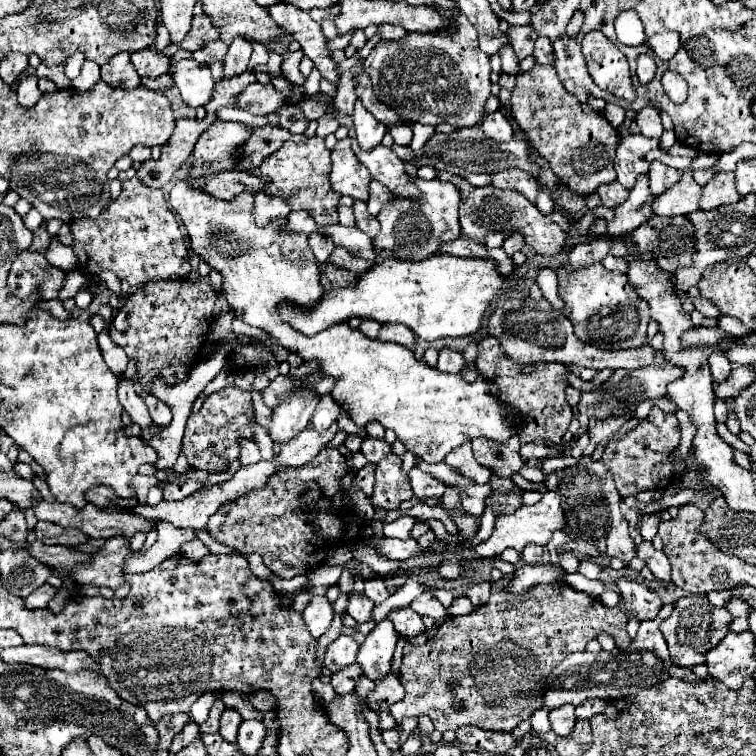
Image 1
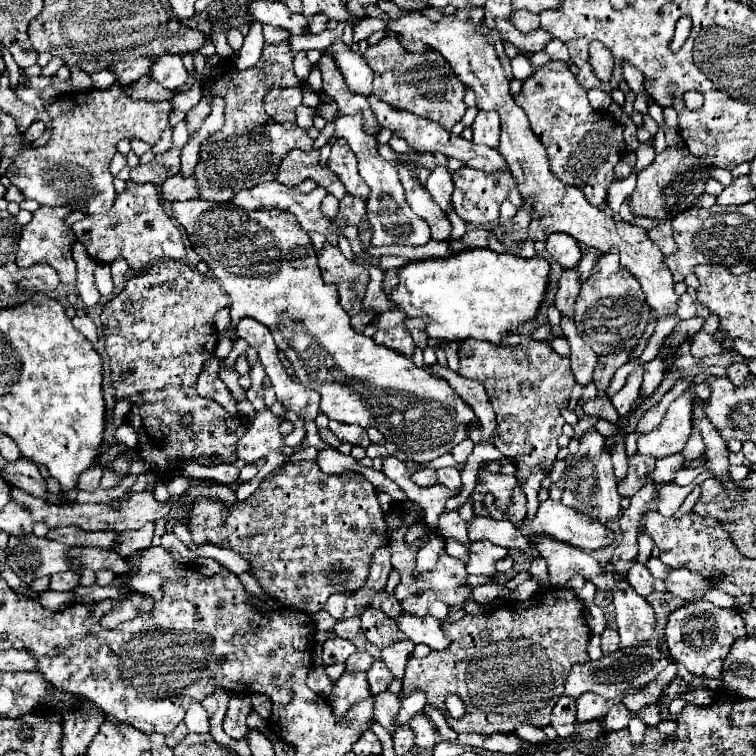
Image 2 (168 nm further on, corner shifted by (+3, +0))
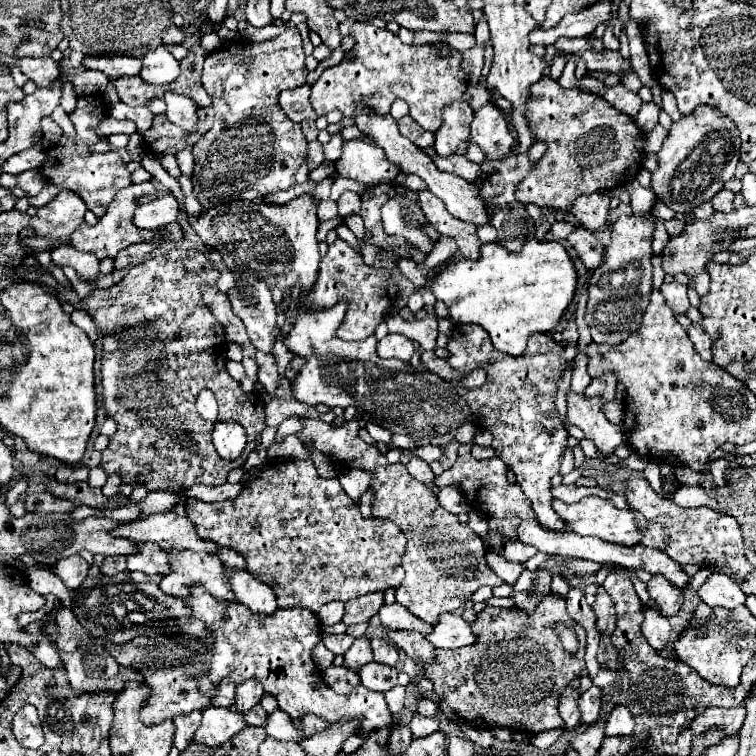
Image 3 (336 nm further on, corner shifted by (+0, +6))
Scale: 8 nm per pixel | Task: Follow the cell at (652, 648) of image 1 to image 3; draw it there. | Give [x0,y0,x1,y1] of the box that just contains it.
[531,729,562,749]

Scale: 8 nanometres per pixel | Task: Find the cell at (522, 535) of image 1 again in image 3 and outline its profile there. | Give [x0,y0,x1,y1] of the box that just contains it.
[552,496,640,546]

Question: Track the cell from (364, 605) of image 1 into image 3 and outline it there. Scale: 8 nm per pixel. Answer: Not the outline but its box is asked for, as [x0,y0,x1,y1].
[384,628,434,664]

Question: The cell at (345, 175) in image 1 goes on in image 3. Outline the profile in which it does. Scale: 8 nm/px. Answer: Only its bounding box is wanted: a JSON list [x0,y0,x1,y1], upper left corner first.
[336,140,400,186]

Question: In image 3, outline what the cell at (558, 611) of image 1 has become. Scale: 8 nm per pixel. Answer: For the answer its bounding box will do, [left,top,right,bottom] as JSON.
[424,594,586,734]

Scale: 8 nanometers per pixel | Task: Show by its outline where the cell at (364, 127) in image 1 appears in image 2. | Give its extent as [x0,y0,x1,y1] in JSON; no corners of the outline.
[333,116,431,246]

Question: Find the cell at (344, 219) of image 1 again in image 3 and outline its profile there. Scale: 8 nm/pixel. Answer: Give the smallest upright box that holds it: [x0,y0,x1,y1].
[318,200,338,222]

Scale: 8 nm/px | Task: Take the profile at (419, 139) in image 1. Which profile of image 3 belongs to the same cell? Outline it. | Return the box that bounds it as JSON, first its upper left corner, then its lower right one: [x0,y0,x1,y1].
[467,81,490,111]

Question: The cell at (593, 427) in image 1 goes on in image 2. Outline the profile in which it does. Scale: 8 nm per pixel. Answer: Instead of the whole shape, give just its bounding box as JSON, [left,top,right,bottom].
[583,396,619,422]

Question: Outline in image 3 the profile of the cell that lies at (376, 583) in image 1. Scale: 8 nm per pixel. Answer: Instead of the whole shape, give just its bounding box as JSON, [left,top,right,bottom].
[378,602,430,634]

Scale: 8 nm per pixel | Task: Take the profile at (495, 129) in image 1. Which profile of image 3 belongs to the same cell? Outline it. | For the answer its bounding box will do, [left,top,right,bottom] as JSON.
[470,102,514,158]

